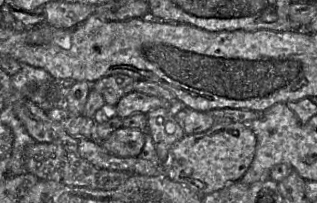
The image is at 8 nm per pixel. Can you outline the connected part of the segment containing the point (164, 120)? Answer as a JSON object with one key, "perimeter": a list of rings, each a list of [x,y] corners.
{"perimeter":[[[171,106],[152,110],[147,116],[147,129],[152,136],[157,155],[167,166],[169,152],[185,136],[184,130],[173,115]]]}

